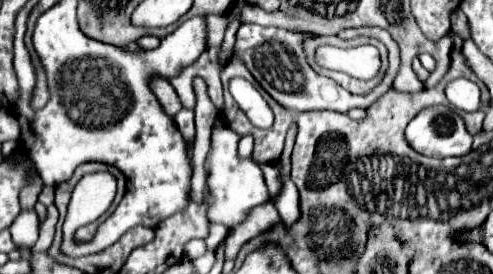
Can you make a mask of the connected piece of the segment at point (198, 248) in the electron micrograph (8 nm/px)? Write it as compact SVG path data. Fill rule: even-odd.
M190 240L190 244L186 244L188 258L198 258L198 256L204 256L206 252L208 252L208 246L202 240Z

